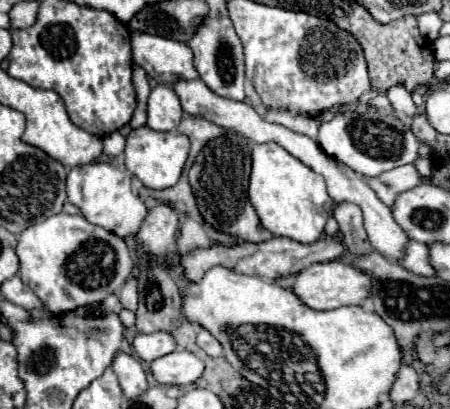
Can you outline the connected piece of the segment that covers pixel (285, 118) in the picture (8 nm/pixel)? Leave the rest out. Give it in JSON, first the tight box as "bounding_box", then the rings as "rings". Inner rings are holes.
{"bounding_box":[266,109,321,139],"rings":[[[268,109],[266,119],[272,123],[280,123],[300,135],[306,135],[312,139],[317,136],[321,125],[321,118],[318,115],[294,115],[284,109]]]}

